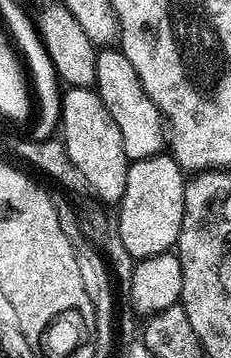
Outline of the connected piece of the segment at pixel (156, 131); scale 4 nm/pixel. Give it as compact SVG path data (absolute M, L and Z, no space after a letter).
M103 48L97 56L97 76L94 89L99 91L105 108L109 108L109 116L117 120L117 128L121 128L121 144L125 144L125 156L131 162L142 158L152 158L155 154L164 153L169 142L169 130L165 125L162 112L149 100L137 72L133 72L133 64L118 48Z

